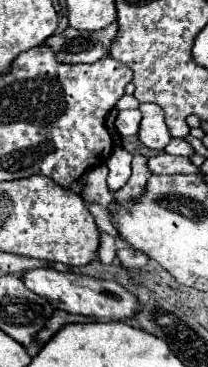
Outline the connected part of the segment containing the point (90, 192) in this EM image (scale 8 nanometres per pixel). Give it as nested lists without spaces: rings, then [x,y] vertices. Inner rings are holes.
[[[104,163],[98,165],[98,167],[94,167],[94,169],[90,169],[90,171],[82,177],[84,183],[86,183],[86,187],[84,187],[84,191],[82,191],[82,197],[84,197],[86,201],[96,201],[96,203],[108,207],[110,201],[112,201],[112,193],[110,193],[110,189],[108,189],[106,177],[108,177],[108,167],[106,167]]]

